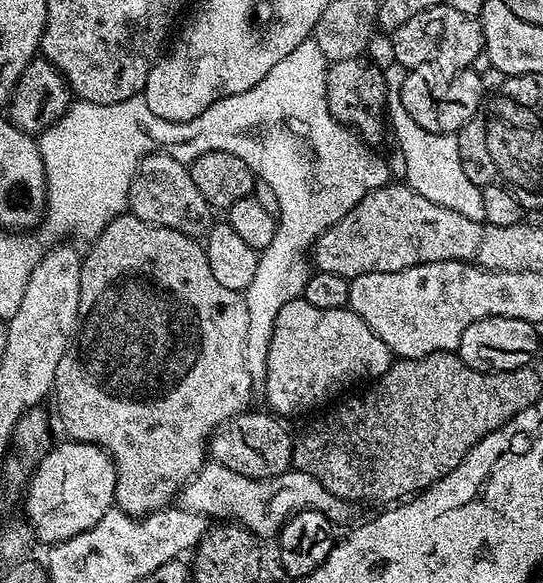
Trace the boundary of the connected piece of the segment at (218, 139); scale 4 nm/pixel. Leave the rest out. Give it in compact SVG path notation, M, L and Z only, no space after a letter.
M310 39L299 43L291 55L279 59L255 87L243 91L239 95L221 97L207 107L206 112L213 121L209 121L209 137L201 137L201 149L193 149L193 161L207 151L227 151L242 159L247 167L258 178L266 180L279 198L281 213L277 216L275 239L267 248L260 250L255 279L243 290L247 303L247 343L243 347L243 355L247 359L247 369L251 371L254 383L265 380L267 371L267 351L271 347L271 335L275 327L275 319L279 315L279 307L283 303L298 300L307 287L307 279L311 272L311 250L315 242L363 195L373 189L390 184L389 165L377 155L378 150L370 147L361 134L347 128L331 115L327 107L327 79L325 70L327 58L319 51L316 41Z

